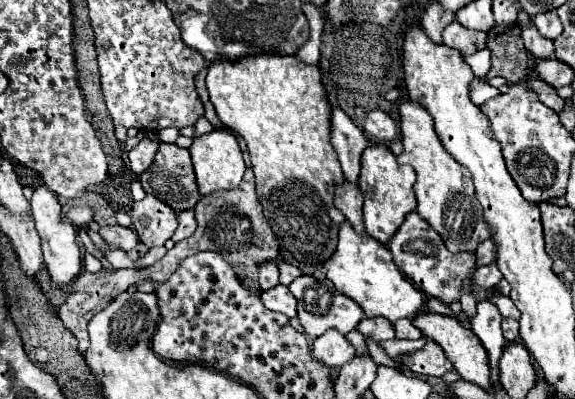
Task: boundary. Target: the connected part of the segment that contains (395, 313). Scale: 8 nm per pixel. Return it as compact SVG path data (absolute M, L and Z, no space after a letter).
M349 221L339 225L339 243L335 253L323 263L327 279L335 289L351 297L365 313L365 317L387 317L391 323L397 319L413 317L425 307L423 293L413 287L413 283L397 269L393 257L385 245L375 241L371 235L359 235Z

